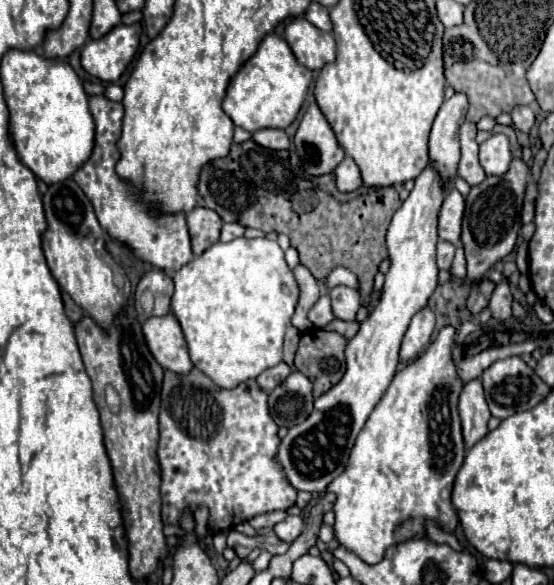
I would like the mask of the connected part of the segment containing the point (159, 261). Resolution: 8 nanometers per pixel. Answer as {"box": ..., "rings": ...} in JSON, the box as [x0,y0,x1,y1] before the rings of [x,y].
{"box":[74,96,192,272],"rings":[[[90,96],[90,112],[96,122],[96,146],[92,156],[84,166],[78,168],[74,174],[74,182],[84,190],[88,200],[94,206],[96,218],[100,226],[118,242],[126,244],[132,250],[134,258],[142,258],[152,262],[154,266],[176,272],[184,264],[192,260],[192,246],[190,246],[190,236],[186,228],[186,220],[182,214],[170,216],[170,214],[160,214],[160,212],[150,212],[150,206],[140,202],[134,194],[134,190],[124,184],[116,172],[114,166],[120,158],[120,152],[116,148],[116,140],[120,136],[122,128],[122,116],[124,108],[120,102],[112,102],[106,96]]]}

